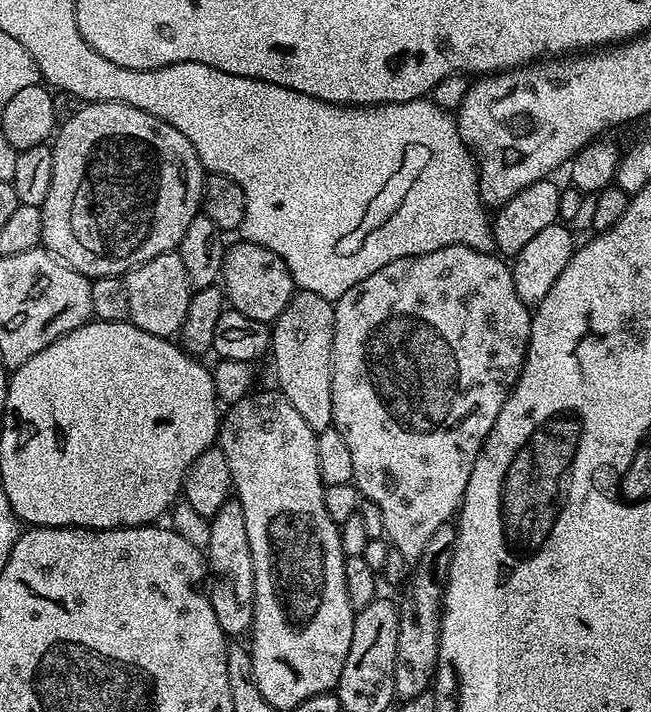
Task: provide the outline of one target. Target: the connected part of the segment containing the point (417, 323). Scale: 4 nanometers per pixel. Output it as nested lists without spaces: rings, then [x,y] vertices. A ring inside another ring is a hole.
[[[446,246],[421,256],[407,256],[401,260],[390,262],[386,266],[382,266],[382,270],[374,270],[374,274],[370,274],[370,278],[362,278],[362,282],[358,282],[358,286],[350,286],[350,290],[346,290],[346,294],[342,294],[342,298],[335,301],[334,307],[336,313],[334,314],[334,346],[332,347],[332,427],[338,430],[338,434],[342,434],[342,438],[346,441],[346,446],[349,448],[353,458],[354,474],[352,475],[352,483],[355,484],[363,499],[374,502],[374,506],[378,506],[378,510],[382,510],[384,535],[388,544],[396,548],[398,554],[402,554],[404,560],[414,562],[422,554],[426,542],[430,542],[430,534],[434,534],[434,530],[438,530],[438,526],[449,523],[459,513],[463,505],[466,482],[470,482],[474,462],[480,458],[482,446],[486,443],[490,430],[496,426],[498,414],[504,411],[506,398],[511,396],[513,388],[517,387],[520,372],[524,369],[528,359],[528,339],[533,325],[533,313],[530,311],[529,305],[524,304],[522,298],[518,298],[518,290],[514,290],[511,267],[499,255],[490,252],[479,252],[466,246]]]

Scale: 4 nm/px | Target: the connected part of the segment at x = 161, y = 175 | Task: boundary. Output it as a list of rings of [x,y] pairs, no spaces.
[[[102,102],[101,104],[85,103],[69,118],[59,125],[54,139],[51,141],[52,157],[54,158],[54,174],[50,178],[50,194],[46,194],[44,203],[40,205],[42,214],[42,244],[57,260],[63,260],[69,268],[80,272],[83,276],[95,278],[98,276],[124,276],[140,264],[146,263],[156,255],[173,251],[179,245],[182,234],[186,234],[186,226],[201,211],[204,198],[204,182],[206,169],[200,163],[194,146],[178,129],[162,122],[162,118],[154,118],[146,110],[138,110],[134,106]]]

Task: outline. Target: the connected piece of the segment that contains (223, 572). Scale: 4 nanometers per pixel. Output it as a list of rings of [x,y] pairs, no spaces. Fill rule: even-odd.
[[[230,498],[218,510],[218,514],[210,518],[212,524],[208,528],[208,548],[206,547],[206,564],[214,575],[220,579],[220,588],[210,592],[214,618],[218,618],[218,626],[222,626],[225,636],[235,638],[235,636],[247,637],[252,630],[252,619],[254,618],[254,558],[250,554],[250,538],[246,534],[246,518],[242,514],[240,501]]]

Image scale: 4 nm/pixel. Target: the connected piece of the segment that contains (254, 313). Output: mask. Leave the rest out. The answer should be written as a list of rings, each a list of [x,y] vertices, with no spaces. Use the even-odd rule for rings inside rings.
[[[229,243],[224,253],[222,287],[227,303],[246,314],[246,318],[254,318],[258,322],[271,325],[292,301],[297,291],[296,284],[286,262],[282,262],[278,254],[257,244],[239,243]]]

